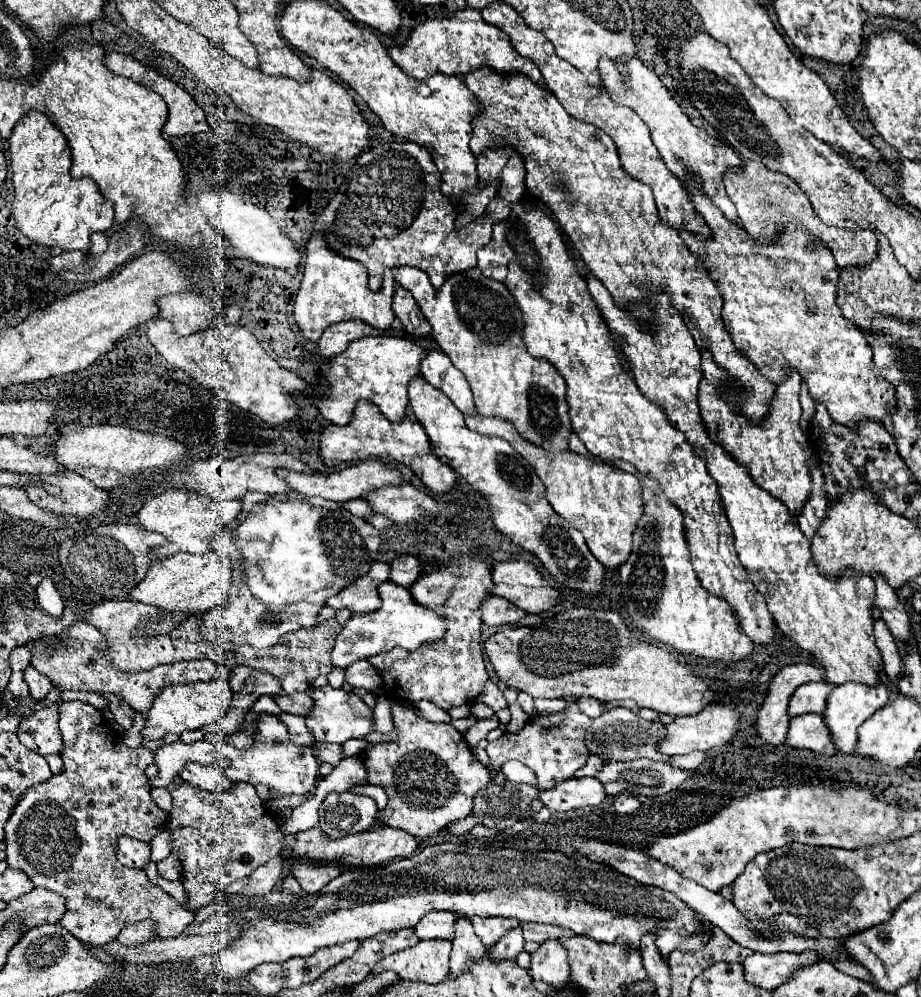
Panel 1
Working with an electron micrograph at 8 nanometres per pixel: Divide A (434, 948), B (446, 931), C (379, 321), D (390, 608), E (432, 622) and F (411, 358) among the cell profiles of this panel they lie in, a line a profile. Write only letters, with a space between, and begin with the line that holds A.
A
B
C
D E
F

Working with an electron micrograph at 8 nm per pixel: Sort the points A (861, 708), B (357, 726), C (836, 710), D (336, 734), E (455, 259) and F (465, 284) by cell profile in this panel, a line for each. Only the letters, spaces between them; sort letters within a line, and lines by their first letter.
A C
B D
E
F

